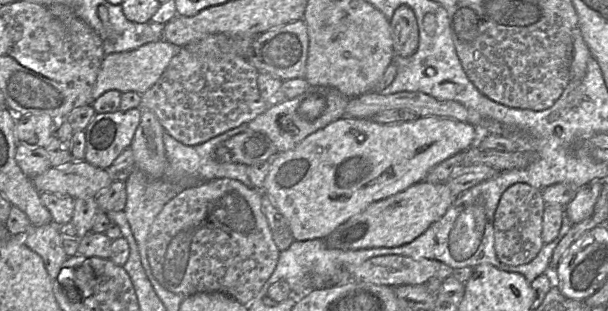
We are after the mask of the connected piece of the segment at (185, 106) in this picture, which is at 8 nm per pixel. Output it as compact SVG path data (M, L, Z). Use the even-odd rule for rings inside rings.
M179 48L158 81L142 94L140 109L152 111L179 142L198 145L247 124L269 108L258 88L258 74L247 58L208 58Z

